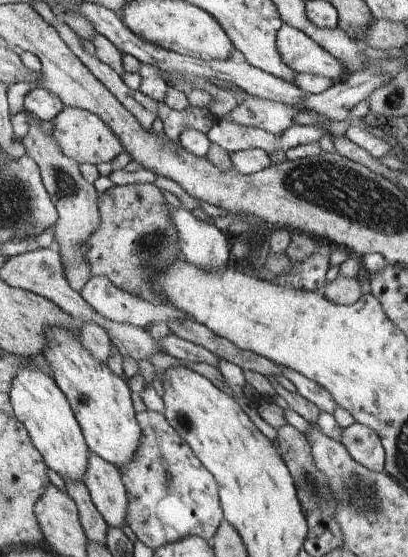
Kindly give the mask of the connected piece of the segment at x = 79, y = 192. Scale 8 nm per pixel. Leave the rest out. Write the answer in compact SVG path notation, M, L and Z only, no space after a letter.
M32 115L30 129L26 137L22 140L26 153L30 156L40 169L40 175L49 193L50 201L54 204L58 212L58 221L52 227L54 230L54 244L60 254L62 265L64 265L65 277L70 287L80 293L84 285L92 277L90 273L91 263L86 261L86 255L82 251L86 239L98 229L100 225L100 212L98 209L98 192L94 184L88 183L80 173L79 163L73 159L68 159L62 149L58 147L58 142L52 134L46 134L41 128L40 120Z

